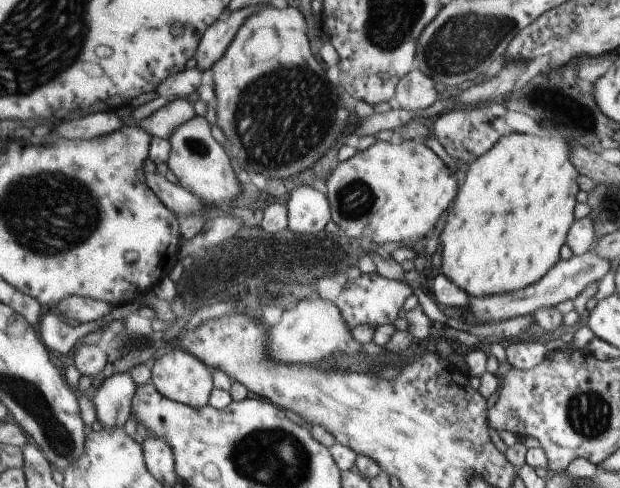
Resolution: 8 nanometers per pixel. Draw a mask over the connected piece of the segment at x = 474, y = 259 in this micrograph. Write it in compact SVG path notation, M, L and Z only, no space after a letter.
M537 123L541 134L531 134L523 132L513 132L505 137L501 137L487 153L477 157L469 169L465 172L465 182L459 188L455 203L447 215L447 221L443 225L443 231L439 235L438 243L441 243L441 271L442 274L455 283L459 289L463 289L467 295L473 297L489 297L489 295L499 295L504 293L513 293L537 283L545 273L547 273L559 260L559 251L566 243L567 232L574 222L574 211L577 207L577 192L580 190L577 182L579 171L575 171L573 163L569 159L569 145L565 141L565 131L557 129L553 123Z

